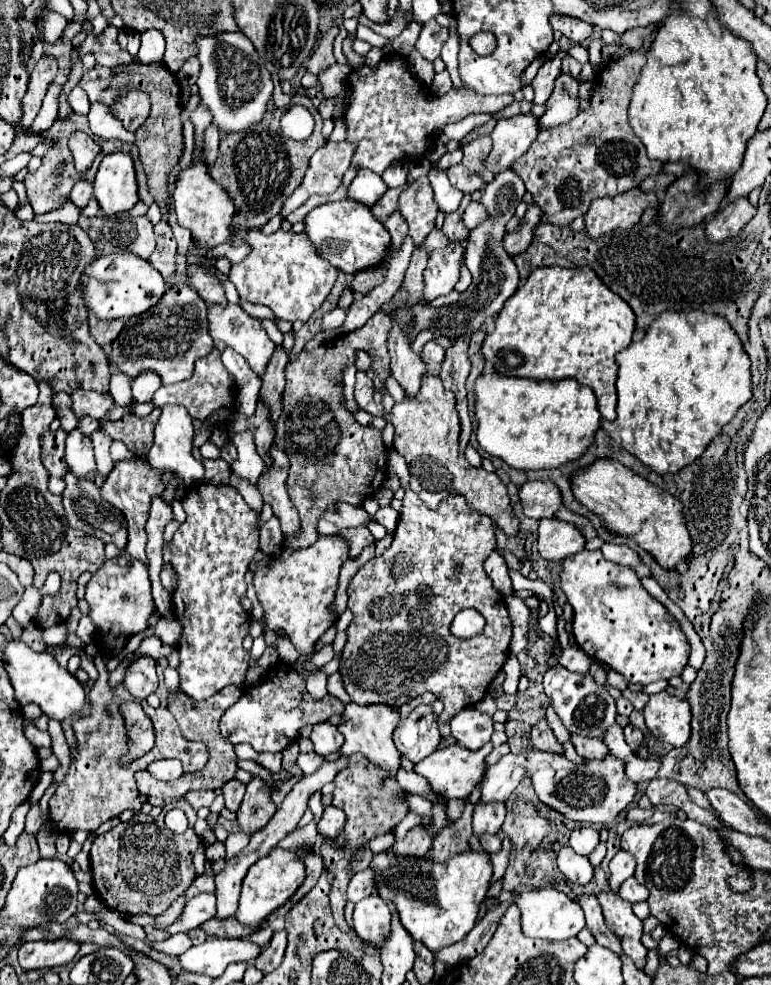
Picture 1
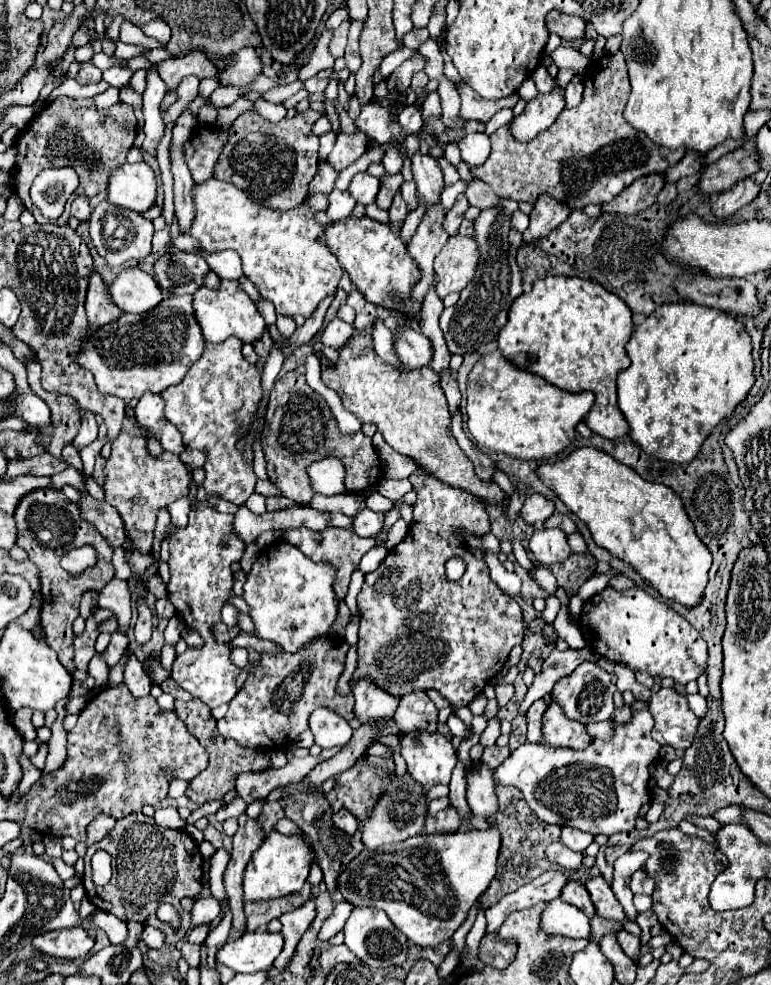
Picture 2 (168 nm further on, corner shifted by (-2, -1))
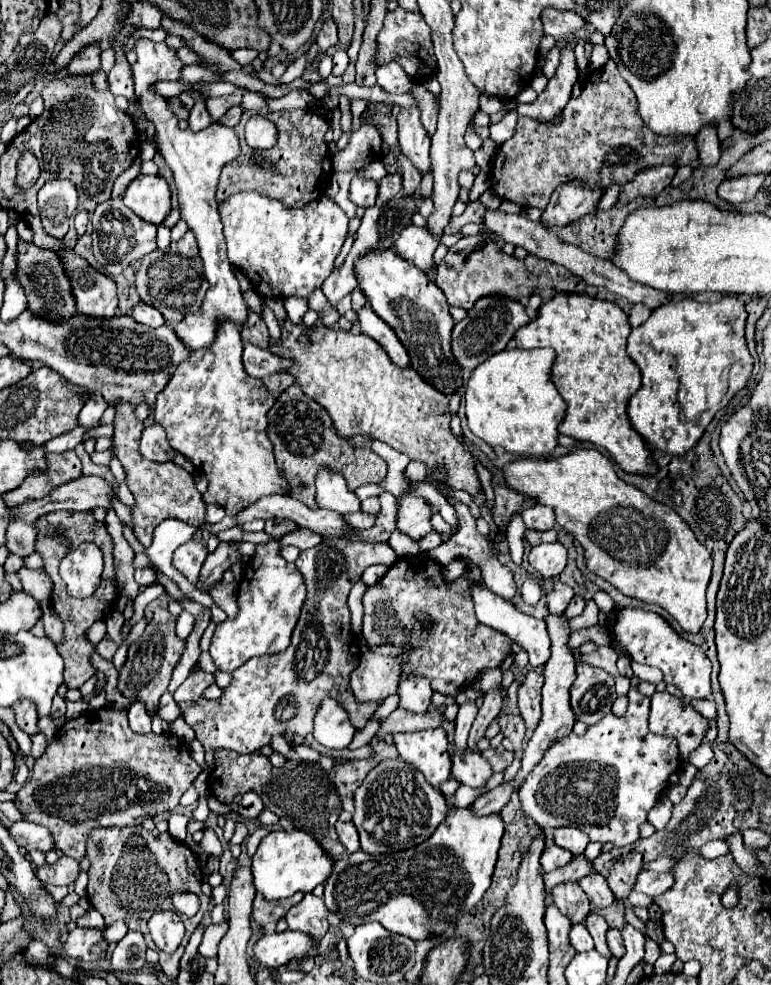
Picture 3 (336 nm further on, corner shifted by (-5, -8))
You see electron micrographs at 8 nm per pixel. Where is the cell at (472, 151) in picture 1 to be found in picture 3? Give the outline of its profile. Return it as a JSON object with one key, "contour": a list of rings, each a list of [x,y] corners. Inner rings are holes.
{"contour":[[[610,59],[602,69],[592,71],[588,77],[582,93],[578,97],[572,97],[568,105],[562,111],[560,123],[538,123],[530,117],[520,117],[516,125],[516,133],[512,139],[502,143],[496,151],[494,163],[492,163],[492,191],[498,199],[516,203],[520,207],[538,207],[544,209],[548,205],[550,193],[570,181],[580,181],[588,189],[602,189],[606,191],[612,185],[626,185],[636,177],[636,173],[658,167],[658,165],[692,165],[698,159],[696,155],[696,143],[694,139],[664,139],[658,135],[652,135],[644,123],[640,123],[640,117],[636,115],[636,95],[632,95],[632,89],[628,83],[620,77],[616,63]]]}

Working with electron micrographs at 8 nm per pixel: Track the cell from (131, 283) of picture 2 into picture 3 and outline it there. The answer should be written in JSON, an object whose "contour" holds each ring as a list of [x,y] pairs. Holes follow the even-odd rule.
{"contour":[[[138,301],[134,307],[132,307],[132,319],[142,323],[142,325],[148,325],[148,327],[160,327],[160,323],[164,323],[164,317],[162,313],[156,309],[156,307],[150,307],[148,303],[144,301]]]}

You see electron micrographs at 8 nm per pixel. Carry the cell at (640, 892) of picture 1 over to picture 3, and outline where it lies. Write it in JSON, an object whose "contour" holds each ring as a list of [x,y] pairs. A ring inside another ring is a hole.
{"contour":[[[642,871],[638,877],[636,877],[636,883],[634,883],[634,891],[640,891],[648,897],[658,897],[662,895],[664,891],[668,891],[672,887],[674,879],[670,873],[652,873],[652,871]]]}

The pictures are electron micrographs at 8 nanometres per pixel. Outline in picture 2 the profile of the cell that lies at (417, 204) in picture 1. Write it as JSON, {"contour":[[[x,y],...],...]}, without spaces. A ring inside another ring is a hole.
{"contour":[[[415,152],[411,156],[413,178],[417,184],[417,198],[421,198],[427,206],[435,204],[439,194],[443,192],[443,172],[435,158]]]}

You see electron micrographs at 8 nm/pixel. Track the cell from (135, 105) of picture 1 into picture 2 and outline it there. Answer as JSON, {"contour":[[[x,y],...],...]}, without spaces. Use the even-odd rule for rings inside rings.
{"contour":[[[55,98],[47,108],[43,108],[15,138],[15,194],[21,198],[25,208],[35,216],[37,224],[45,224],[47,218],[33,206],[29,198],[29,188],[35,180],[35,176],[45,168],[57,168],[57,166],[71,166],[79,174],[79,187],[67,200],[64,212],[56,224],[67,225],[71,217],[71,204],[75,196],[83,194],[87,198],[93,198],[109,184],[109,172],[111,168],[117,168],[125,164],[125,156],[133,146],[133,140],[137,136],[137,120],[129,106],[123,106],[121,102],[117,106],[111,106],[109,110],[97,110],[93,100],[73,100],[73,98]],[[89,158],[101,158],[101,164],[97,168],[89,168]]]}

